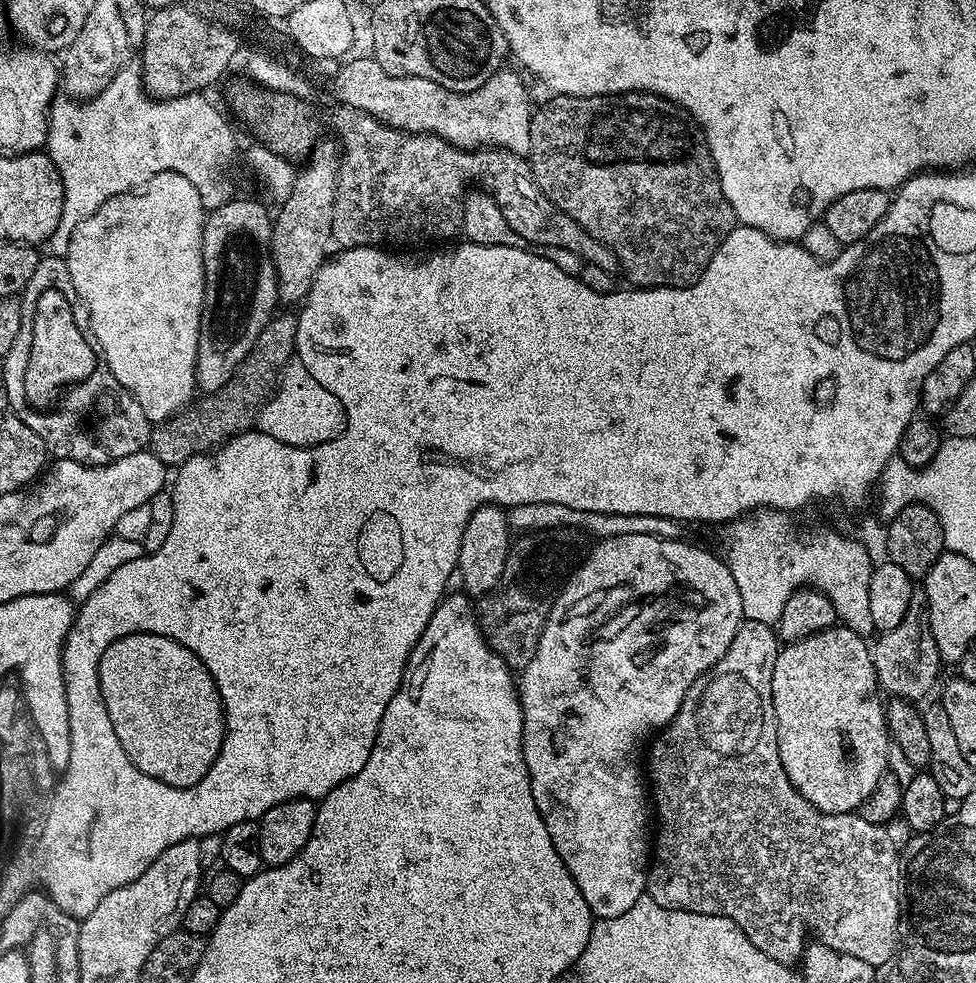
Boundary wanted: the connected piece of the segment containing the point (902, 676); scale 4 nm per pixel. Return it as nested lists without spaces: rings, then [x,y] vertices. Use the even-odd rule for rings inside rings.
[[[916,590],[913,593],[909,610],[906,611],[902,622],[894,630],[879,633],[875,640],[871,650],[876,681],[889,697],[920,702],[920,699],[935,686],[936,679],[938,684],[941,679],[942,661],[938,654],[938,646],[934,642],[934,634],[930,630],[928,603],[923,591]]]

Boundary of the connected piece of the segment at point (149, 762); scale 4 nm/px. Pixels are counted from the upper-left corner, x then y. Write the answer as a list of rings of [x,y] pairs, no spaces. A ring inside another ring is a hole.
[[[136,632],[134,635],[126,635],[116,639],[106,648],[102,658],[99,660],[99,688],[102,694],[103,704],[106,706],[109,727],[113,737],[117,738],[121,748],[121,753],[128,757],[132,764],[138,766],[148,777],[162,781],[170,788],[192,788],[198,784],[212,769],[218,754],[221,752],[222,742],[225,736],[225,716],[224,703],[221,702],[221,694],[217,688],[216,680],[206,670],[205,664],[198,658],[196,652],[188,647],[182,646],[173,639],[166,638],[164,635],[146,634]]]

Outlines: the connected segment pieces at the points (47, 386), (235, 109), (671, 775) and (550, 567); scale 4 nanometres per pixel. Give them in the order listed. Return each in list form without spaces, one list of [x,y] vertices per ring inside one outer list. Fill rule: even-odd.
[[[51,254],[41,255],[38,262],[38,270],[30,277],[34,280],[34,286],[26,286],[22,293],[20,305],[22,306],[22,334],[18,334],[19,340],[28,340],[22,344],[22,350],[26,350],[26,366],[22,372],[22,398],[32,402],[46,402],[52,388],[62,386],[64,382],[74,382],[86,374],[92,374],[97,366],[104,363],[104,355],[98,346],[98,338],[94,338],[94,330],[88,321],[86,306],[80,301],[79,294],[74,290],[74,282],[70,278],[67,259]]]
[[[253,83],[236,84],[228,92],[231,115],[246,124],[261,145],[269,148],[274,154],[288,161],[303,161],[318,143],[320,120],[312,113],[307,99],[300,99],[284,92],[261,90]]]
[[[744,620],[738,634],[734,634],[734,642],[730,642],[730,650],[726,650],[724,657],[709,672],[699,676],[694,686],[690,686],[678,714],[651,741],[646,752],[646,772],[650,777],[650,792],[654,797],[654,816],[655,819],[656,816],[660,819],[660,833],[657,836],[655,833],[654,836],[654,855],[650,860],[646,892],[663,908],[730,918],[743,930],[746,938],[750,938],[750,942],[758,946],[758,950],[762,950],[779,964],[795,965],[801,959],[806,947],[808,931],[812,931],[816,932],[815,939],[819,943],[830,946],[835,952],[854,954],[854,958],[862,958],[862,962],[879,966],[892,959],[898,947],[902,911],[898,844],[896,848],[887,827],[866,822],[866,818],[862,818],[856,812],[826,814],[818,810],[810,802],[806,802],[806,798],[802,798],[802,794],[790,782],[790,778],[786,778],[786,770],[778,754],[778,726],[772,701],[774,662],[781,647],[777,629],[773,625]]]
[[[542,528],[525,531],[511,541],[508,561],[496,591],[487,597],[488,604],[479,605],[478,619],[488,645],[519,674],[536,657],[538,642],[546,626],[556,595],[564,587],[570,570],[586,555],[585,533],[578,528]]]

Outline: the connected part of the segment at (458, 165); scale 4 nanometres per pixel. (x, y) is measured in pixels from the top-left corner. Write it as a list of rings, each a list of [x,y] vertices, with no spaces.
[[[343,106],[337,109],[332,120],[336,123],[340,173],[336,179],[336,213],[332,239],[337,245],[340,243],[341,249],[408,246],[404,244],[416,244],[419,240],[444,240],[447,236],[457,235],[460,232],[462,197],[469,187],[467,184],[473,180],[476,183],[473,185],[490,190],[494,202],[498,202],[502,214],[506,214],[506,222],[510,222],[510,226],[514,226],[514,230],[518,230],[518,234],[526,238],[529,246],[537,249],[570,250],[573,254],[578,254],[578,258],[585,264],[593,264],[613,274],[620,272],[620,263],[614,250],[610,250],[610,246],[598,242],[598,238],[578,226],[574,218],[570,218],[565,212],[559,212],[554,202],[550,202],[550,198],[542,194],[525,157],[506,152],[502,148],[461,150],[442,138],[429,136],[426,132],[403,132],[392,128],[362,110]]]

